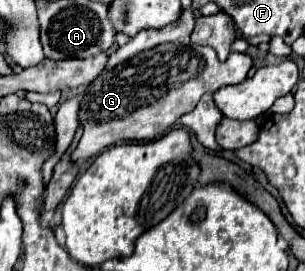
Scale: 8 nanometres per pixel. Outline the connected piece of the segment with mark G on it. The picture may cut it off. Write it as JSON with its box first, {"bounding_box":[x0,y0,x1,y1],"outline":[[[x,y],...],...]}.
{"bounding_box":[71,44,251,162],"outline":[[[159,44],[151,50],[145,50],[127,62],[117,64],[115,68],[103,70],[101,76],[97,76],[85,90],[79,102],[79,124],[83,126],[83,136],[77,144],[77,148],[71,152],[73,162],[89,160],[91,156],[99,154],[107,146],[119,144],[119,142],[149,142],[157,136],[163,136],[183,114],[191,112],[199,98],[207,92],[215,92],[221,86],[233,86],[241,84],[247,78],[247,72],[251,68],[251,58],[247,54],[231,52],[227,62],[219,62],[217,54],[209,46],[199,44]]]}

